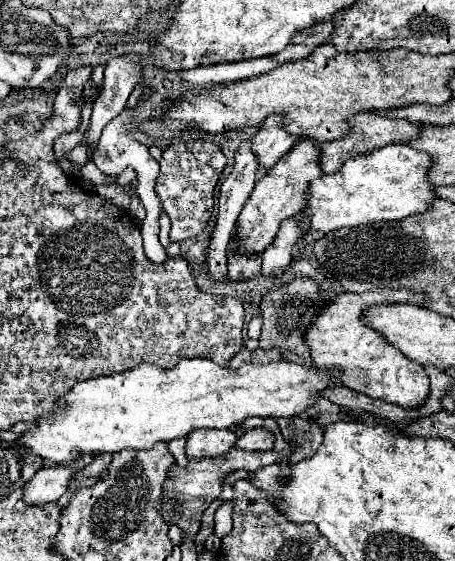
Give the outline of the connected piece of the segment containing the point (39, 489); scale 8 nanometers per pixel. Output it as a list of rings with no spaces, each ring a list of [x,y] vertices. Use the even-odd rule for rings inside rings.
[[[80,456],[78,460],[66,462],[66,464],[58,464],[52,468],[42,468],[30,482],[26,482],[24,486],[24,494],[22,500],[28,506],[40,506],[40,504],[48,504],[48,502],[56,502],[68,488],[68,482],[72,478],[72,474],[78,468],[84,468],[86,464],[90,464],[92,456]]]

